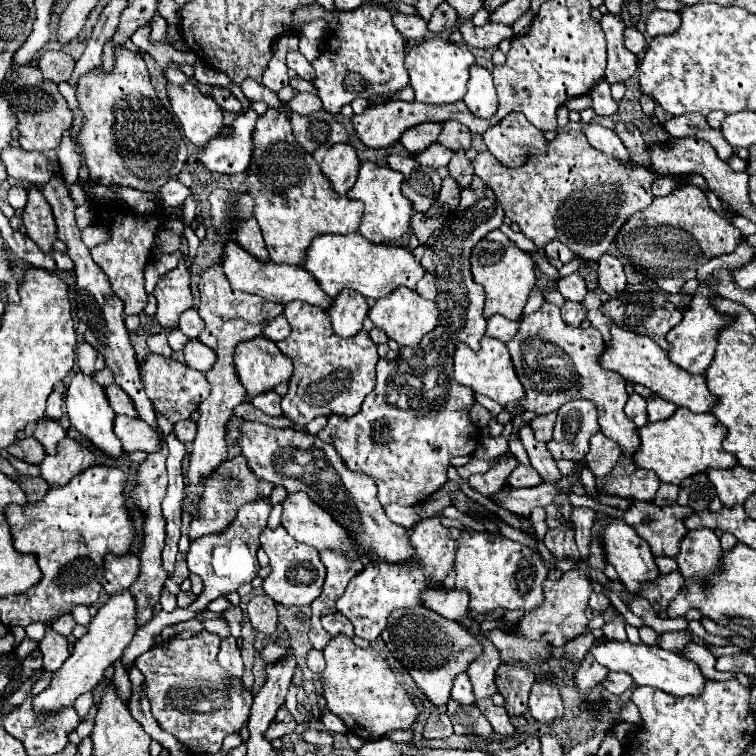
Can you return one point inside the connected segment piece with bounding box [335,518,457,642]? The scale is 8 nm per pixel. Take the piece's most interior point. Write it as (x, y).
(377, 590)

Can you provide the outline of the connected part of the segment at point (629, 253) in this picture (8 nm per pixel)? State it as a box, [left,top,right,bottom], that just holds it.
[617,186,741,294]

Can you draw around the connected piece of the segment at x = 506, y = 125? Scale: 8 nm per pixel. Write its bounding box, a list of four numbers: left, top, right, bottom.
[483,114,547,168]

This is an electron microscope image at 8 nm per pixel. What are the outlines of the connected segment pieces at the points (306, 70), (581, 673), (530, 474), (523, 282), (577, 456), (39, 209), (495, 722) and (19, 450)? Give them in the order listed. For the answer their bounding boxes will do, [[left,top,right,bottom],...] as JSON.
[[287,52,315,80],[575,652,609,694],[507,464,543,488],[471,230,537,320],[547,400,599,460],[21,186,57,254],[477,698,515,736],[7,436,45,464]]

